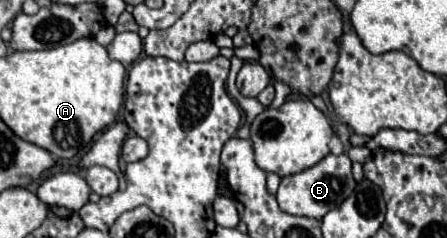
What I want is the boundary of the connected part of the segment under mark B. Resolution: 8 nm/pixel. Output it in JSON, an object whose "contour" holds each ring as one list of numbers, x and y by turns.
{"contour":[[327,155,313,167,299,171,295,175,287,175,281,179,277,189,277,205,281,211,289,215,303,215,313,219,323,219,323,215,335,207,339,207,355,189,355,179,351,173,351,159,341,155]]}

